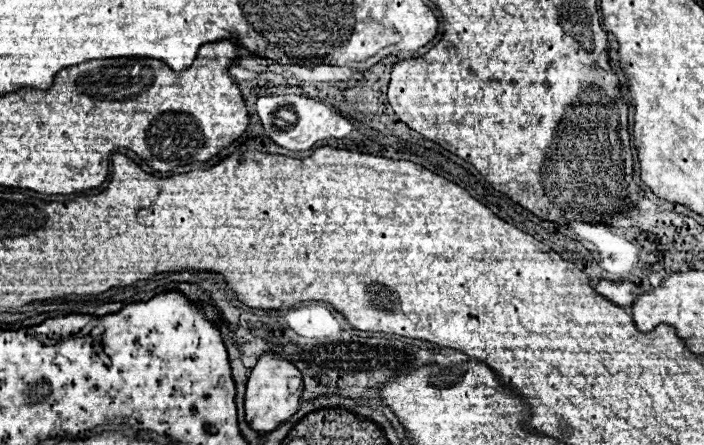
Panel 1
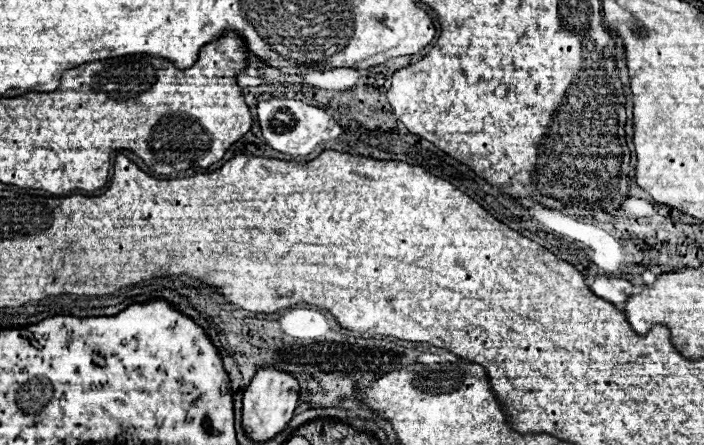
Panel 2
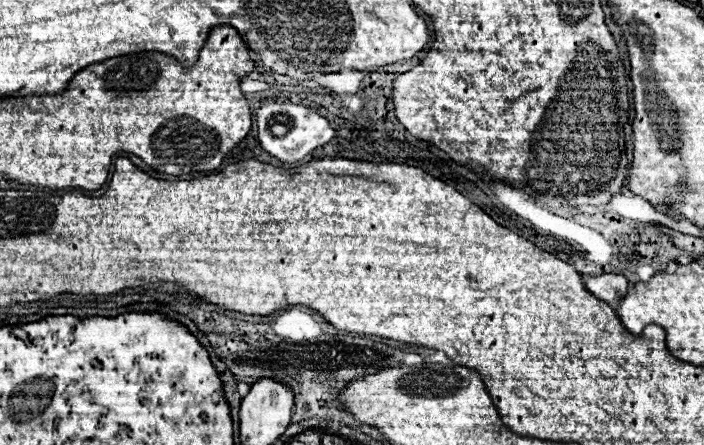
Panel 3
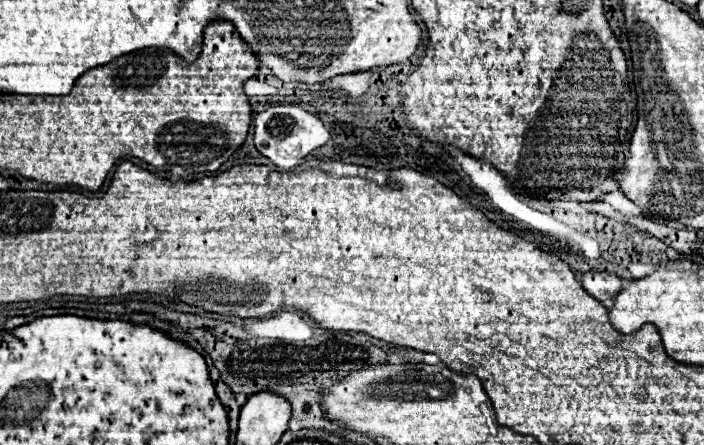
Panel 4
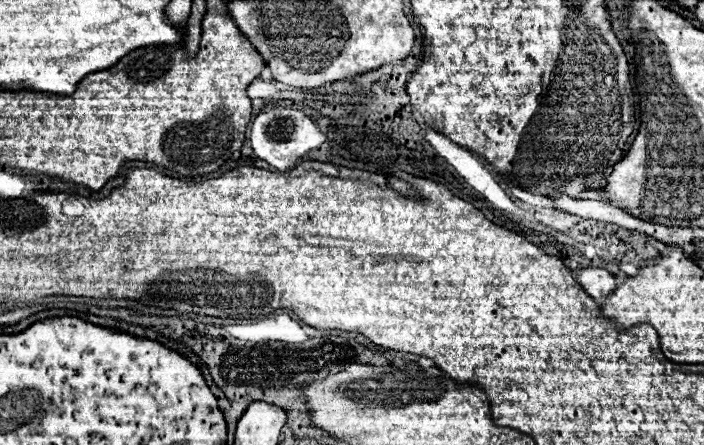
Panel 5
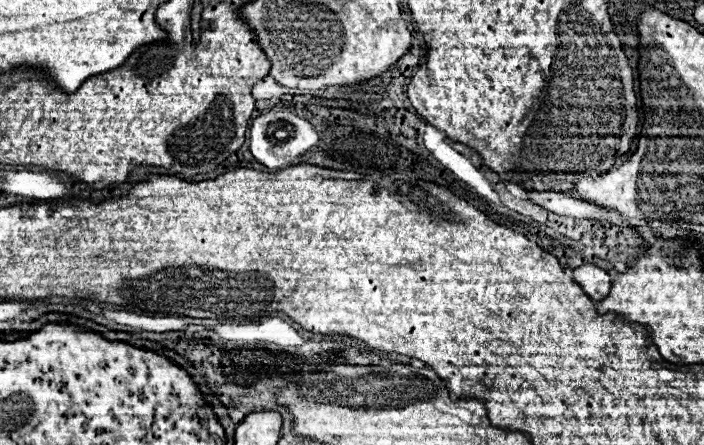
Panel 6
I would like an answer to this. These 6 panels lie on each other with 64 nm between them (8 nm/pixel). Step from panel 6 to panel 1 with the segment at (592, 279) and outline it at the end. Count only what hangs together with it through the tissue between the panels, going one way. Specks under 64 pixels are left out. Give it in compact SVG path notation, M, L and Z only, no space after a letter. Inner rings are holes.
M598 280L596 292L622 308L630 308L634 300L642 294L642 290L632 282L612 282L612 280Z

